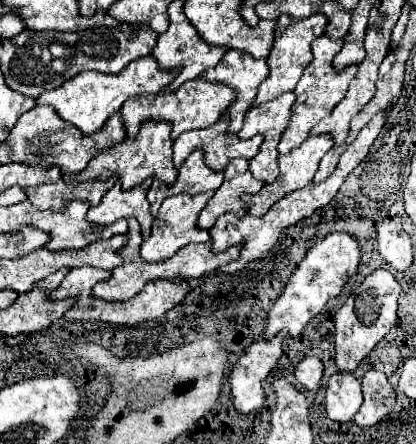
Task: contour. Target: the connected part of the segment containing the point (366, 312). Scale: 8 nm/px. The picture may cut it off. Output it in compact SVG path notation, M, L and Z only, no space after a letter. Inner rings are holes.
M384 268L374 270L366 280L352 292L352 296L342 304L334 316L336 324L336 366L340 372L354 372L358 364L374 350L374 346L388 334L396 322L400 284Z

